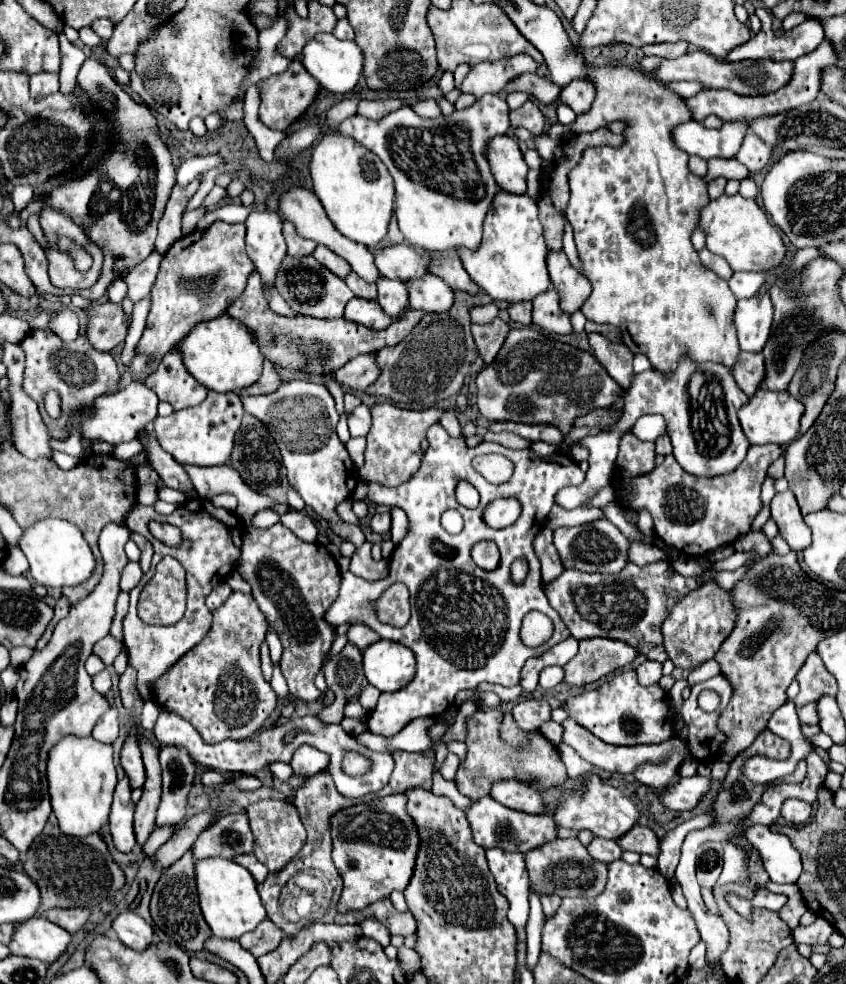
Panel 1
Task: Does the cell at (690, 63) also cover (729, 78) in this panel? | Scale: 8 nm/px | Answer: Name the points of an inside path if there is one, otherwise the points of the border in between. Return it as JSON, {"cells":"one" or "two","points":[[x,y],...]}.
{"cells":"one","points":[[729,75]]}

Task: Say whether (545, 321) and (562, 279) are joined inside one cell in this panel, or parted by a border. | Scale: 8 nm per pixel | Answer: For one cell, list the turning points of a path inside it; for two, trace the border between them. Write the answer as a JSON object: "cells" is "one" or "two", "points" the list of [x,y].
{"cells":"two","points":[[551,286],[557,291],[557,294],[559,295],[559,304],[561,310],[570,315]]}

